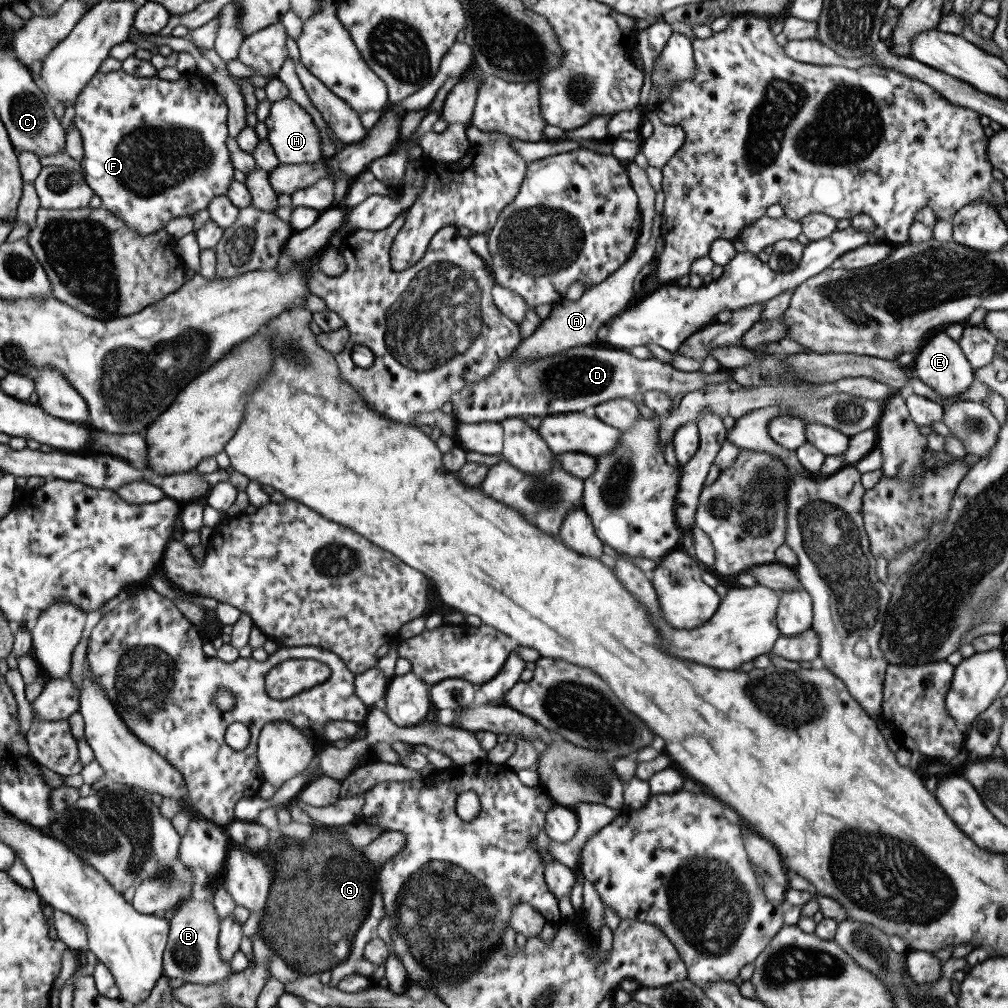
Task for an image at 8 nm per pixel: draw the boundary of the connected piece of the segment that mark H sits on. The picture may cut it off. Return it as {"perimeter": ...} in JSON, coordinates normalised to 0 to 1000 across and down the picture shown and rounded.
{"perimeter":[[[283,96],[282,98],[270,101],[265,116],[261,123],[265,128],[264,139],[271,149],[274,159],[279,163],[312,163],[320,159],[319,140],[316,134],[314,123],[299,107],[295,101]]]}

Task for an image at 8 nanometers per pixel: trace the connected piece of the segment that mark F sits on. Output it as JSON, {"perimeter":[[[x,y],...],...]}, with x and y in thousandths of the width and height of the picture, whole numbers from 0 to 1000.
{"perimeter":[[[112,69],[100,73],[96,71],[86,84],[78,91],[74,98],[73,115],[71,122],[76,126],[80,137],[81,157],[79,166],[82,168],[83,180],[86,185],[95,192],[100,199],[100,206],[108,209],[112,214],[118,215],[128,227],[147,233],[163,226],[164,221],[171,216],[189,215],[195,208],[205,206],[209,197],[213,194],[223,193],[227,182],[231,179],[231,163],[226,159],[226,150],[223,145],[223,138],[226,135],[224,126],[225,106],[221,97],[215,93],[210,85],[207,76],[191,71],[180,73],[174,80],[160,79],[160,77],[133,77],[122,71]]]}

